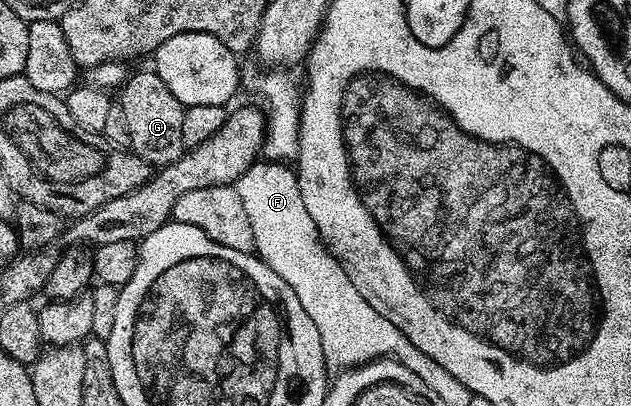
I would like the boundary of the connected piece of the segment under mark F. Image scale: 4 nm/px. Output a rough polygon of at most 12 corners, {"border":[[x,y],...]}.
{"border":[[287,162],[234,186],[255,254],[294,289],[339,373],[391,357],[441,390],[442,365],[354,289]]}

